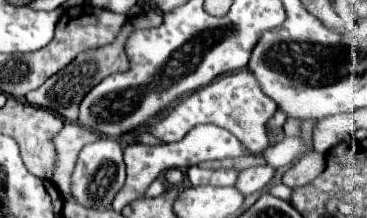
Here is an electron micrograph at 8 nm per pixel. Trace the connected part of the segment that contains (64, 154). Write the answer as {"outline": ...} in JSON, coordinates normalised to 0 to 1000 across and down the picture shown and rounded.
{"outline":[[[177,560],[177,578],[161,596],[161,615],[150,615],[144,670],[155,697],[155,725],[150,725],[150,798],[139,807],[139,835],[155,853],[155,872],[166,881],[174,917],[183,917],[183,890],[193,890],[188,807],[199,789],[210,706],[221,697],[226,670],[259,651],[264,633],[270,624],[259,606],[237,596],[221,569],[193,569],[193,560]]]}

